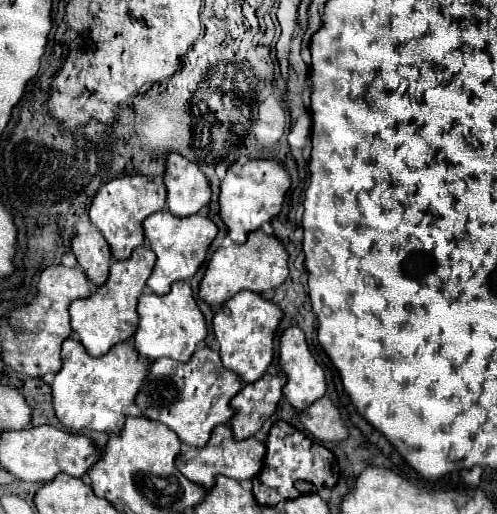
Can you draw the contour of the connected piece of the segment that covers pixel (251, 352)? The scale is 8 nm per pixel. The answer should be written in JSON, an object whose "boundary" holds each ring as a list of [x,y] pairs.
{"boundary":[[[243,290],[227,300],[213,316],[213,334],[221,344],[219,356],[225,368],[233,370],[245,384],[259,380],[273,360],[273,338],[281,320],[281,310],[257,292]]]}

